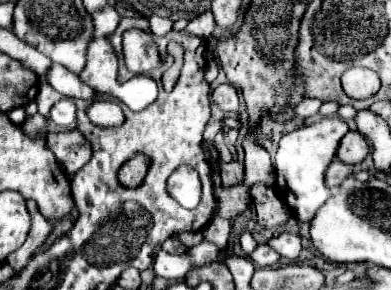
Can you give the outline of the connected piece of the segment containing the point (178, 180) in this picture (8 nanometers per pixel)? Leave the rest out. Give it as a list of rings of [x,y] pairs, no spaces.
[[[180,166],[168,180],[168,192],[184,206],[196,208],[200,202],[200,178],[190,166]]]

